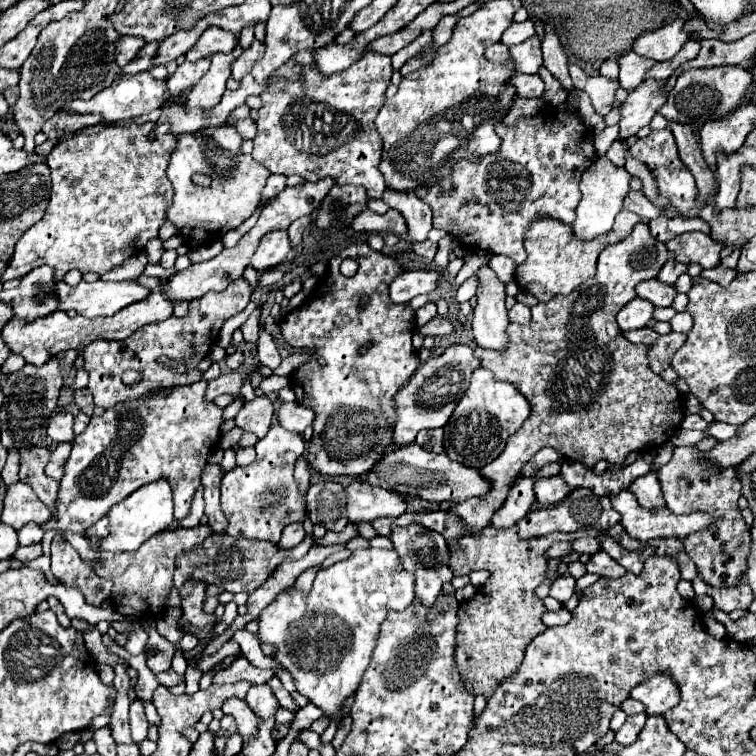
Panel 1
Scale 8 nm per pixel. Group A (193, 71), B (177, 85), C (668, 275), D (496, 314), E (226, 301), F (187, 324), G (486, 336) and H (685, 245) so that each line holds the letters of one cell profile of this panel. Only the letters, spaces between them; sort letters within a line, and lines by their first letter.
A B
C
D G
E F
H

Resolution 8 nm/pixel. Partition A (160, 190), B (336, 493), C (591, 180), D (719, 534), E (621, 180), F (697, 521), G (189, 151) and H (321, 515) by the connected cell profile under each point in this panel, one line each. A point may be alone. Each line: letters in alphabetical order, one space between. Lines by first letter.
A
B H
C E
D
F
G

